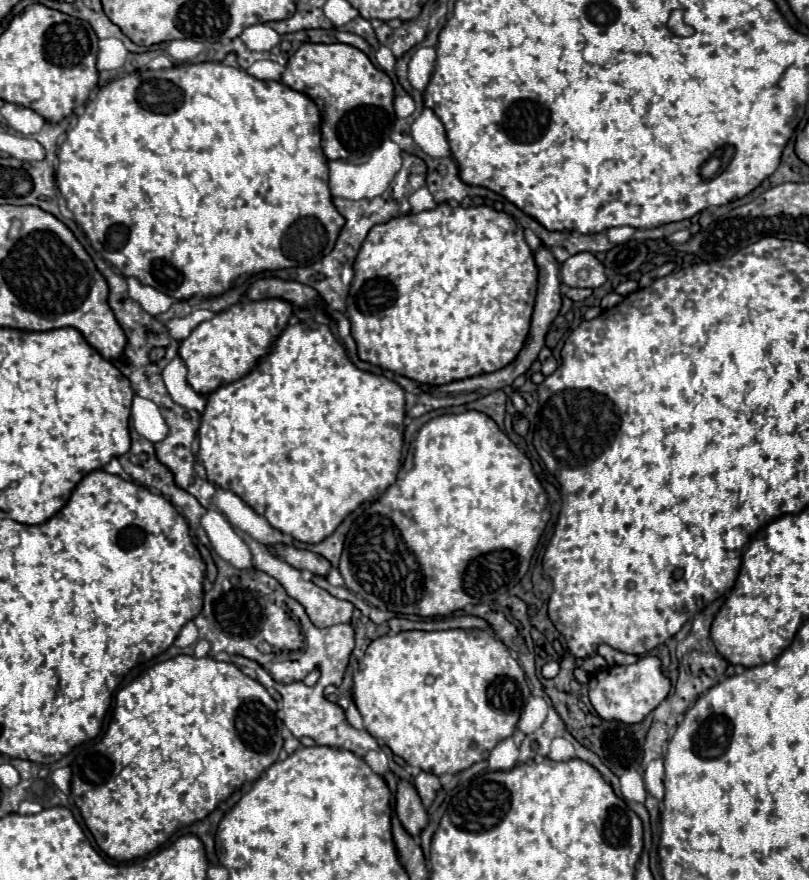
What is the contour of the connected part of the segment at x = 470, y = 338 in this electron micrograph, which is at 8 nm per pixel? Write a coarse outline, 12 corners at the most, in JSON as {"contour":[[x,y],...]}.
{"contour":[[512,216],[376,224],[346,298],[360,360],[496,372],[538,268]]}

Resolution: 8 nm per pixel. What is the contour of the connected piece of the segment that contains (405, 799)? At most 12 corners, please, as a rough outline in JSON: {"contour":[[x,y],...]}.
{"contour":[[400,780],[396,800],[404,830],[418,836],[428,814],[414,786]]}

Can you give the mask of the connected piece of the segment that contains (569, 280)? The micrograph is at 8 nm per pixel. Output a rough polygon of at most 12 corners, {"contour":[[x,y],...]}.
{"contour":[[590,252],[562,264],[562,282],[574,288],[598,288],[604,266]]}

